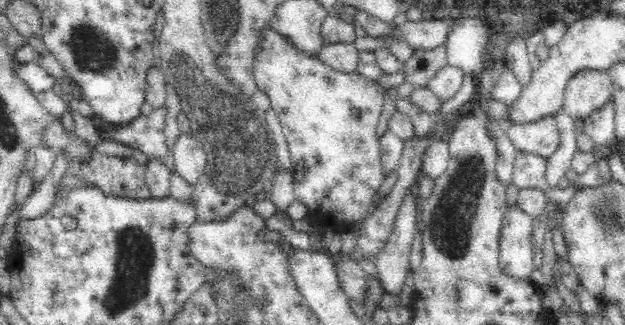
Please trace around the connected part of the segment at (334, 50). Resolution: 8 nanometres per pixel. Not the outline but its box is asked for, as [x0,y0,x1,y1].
[316,42,359,73]

